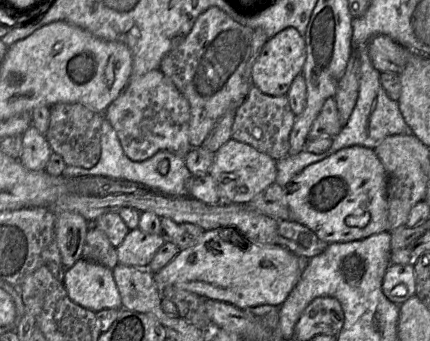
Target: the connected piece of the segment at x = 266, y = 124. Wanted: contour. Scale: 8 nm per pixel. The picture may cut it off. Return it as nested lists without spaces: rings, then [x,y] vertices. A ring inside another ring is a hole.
[[[252,85],[245,100],[236,110],[231,136],[277,161],[289,155],[290,133],[295,119],[287,95],[267,95]]]

